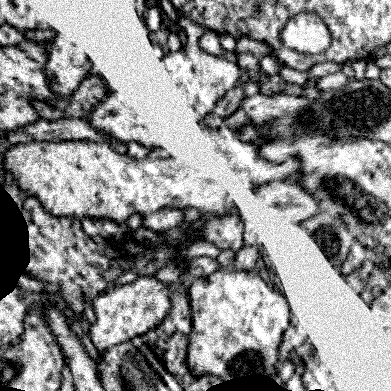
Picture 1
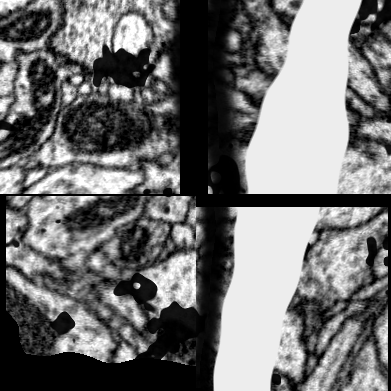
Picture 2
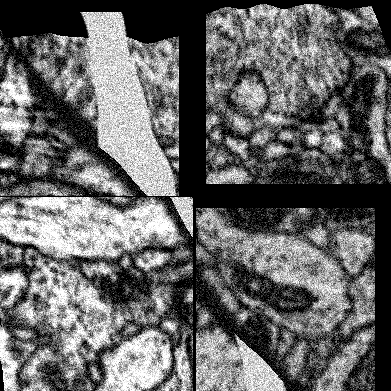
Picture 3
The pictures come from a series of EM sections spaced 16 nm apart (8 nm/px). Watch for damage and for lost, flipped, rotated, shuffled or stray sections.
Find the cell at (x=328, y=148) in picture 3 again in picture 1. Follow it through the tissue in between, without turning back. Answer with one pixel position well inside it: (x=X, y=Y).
(x=390, y=79)

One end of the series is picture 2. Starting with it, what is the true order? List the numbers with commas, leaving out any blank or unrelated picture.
2, 1, 3

